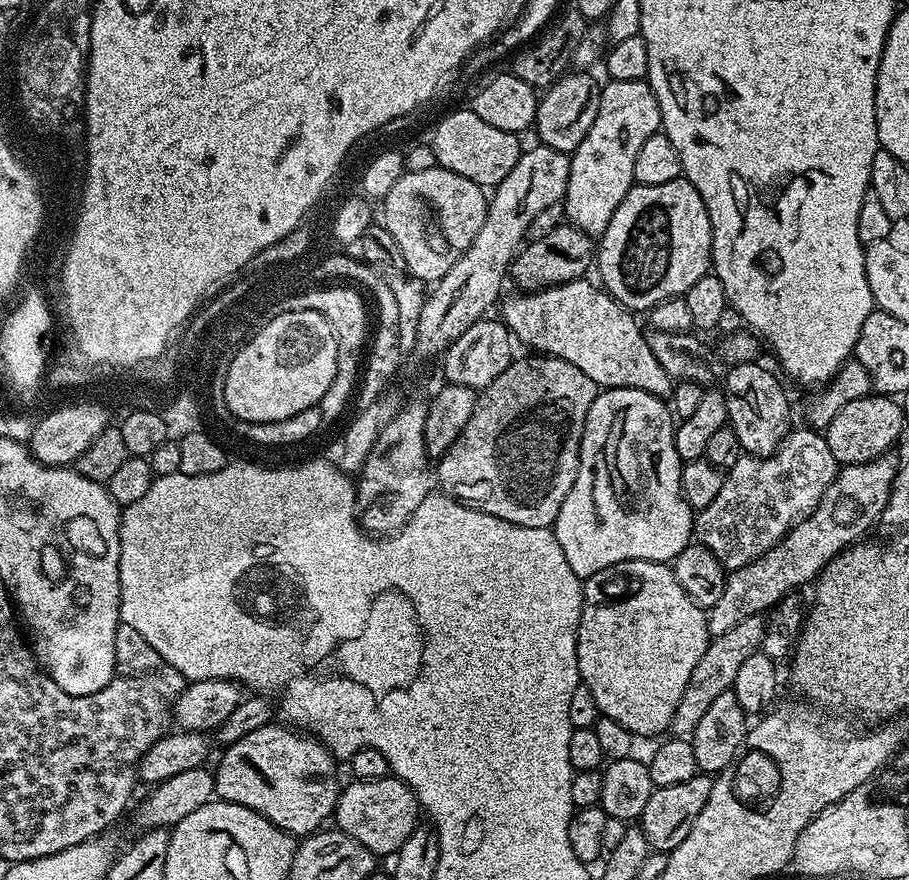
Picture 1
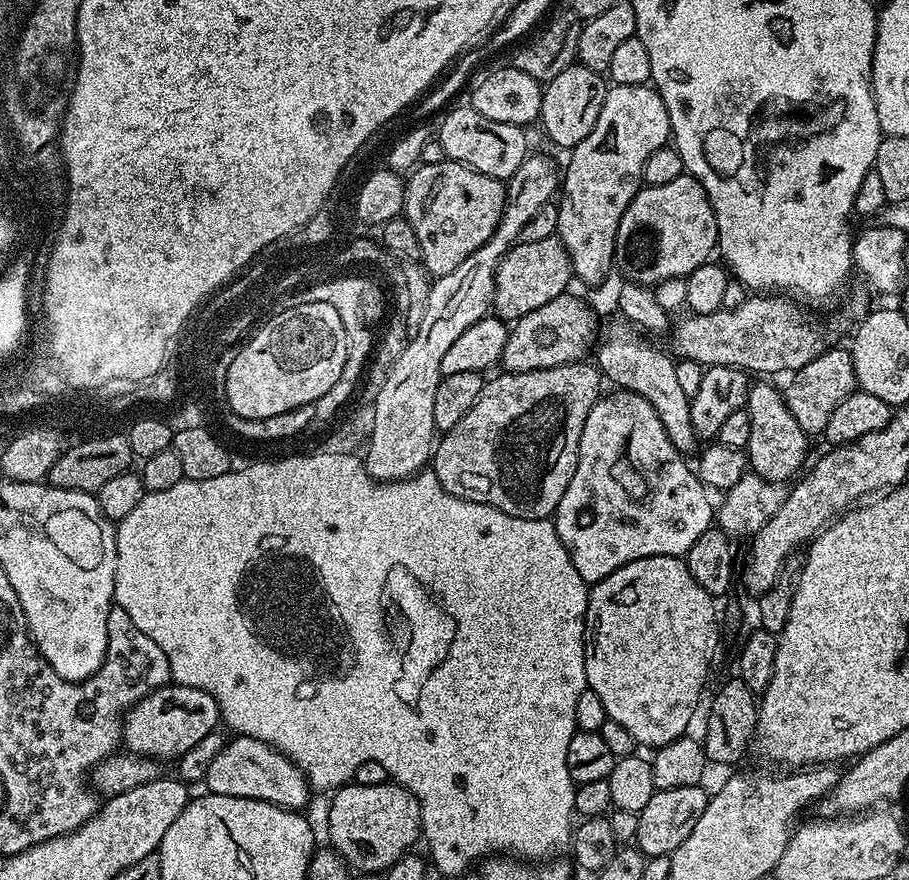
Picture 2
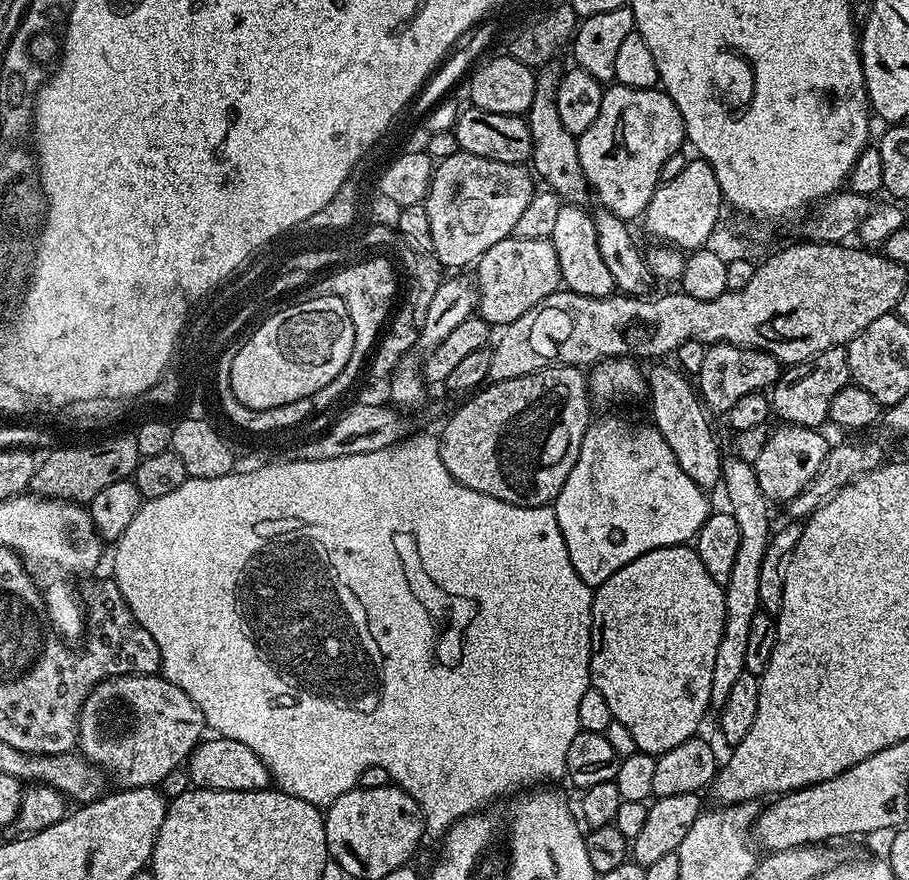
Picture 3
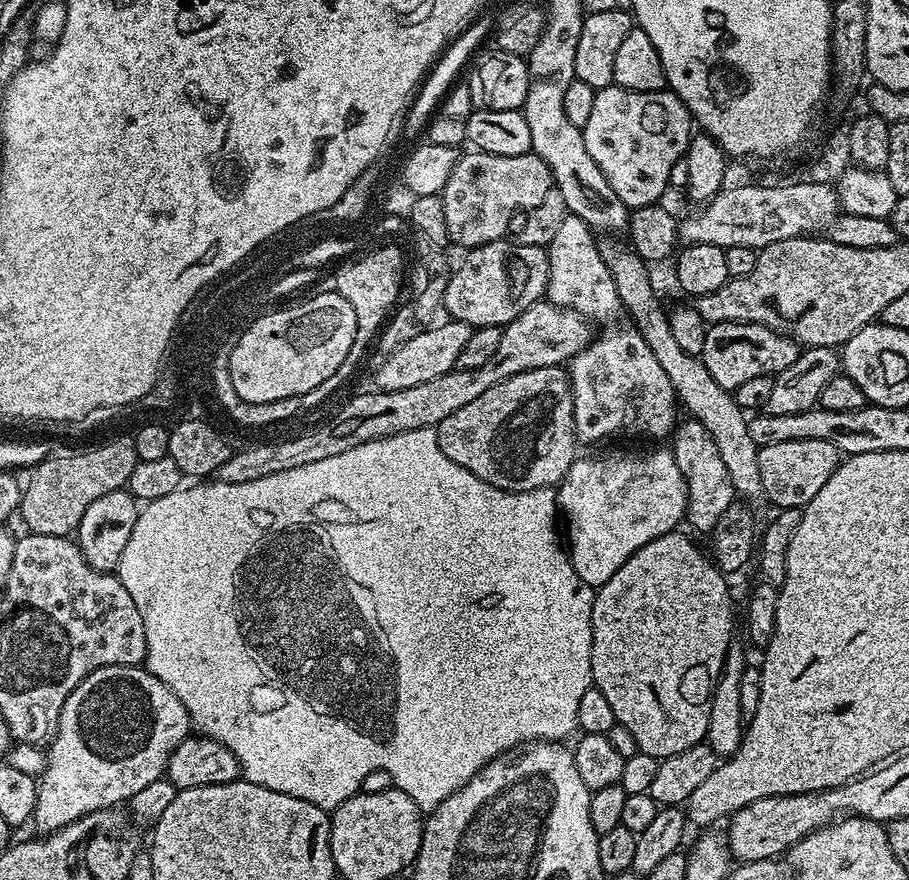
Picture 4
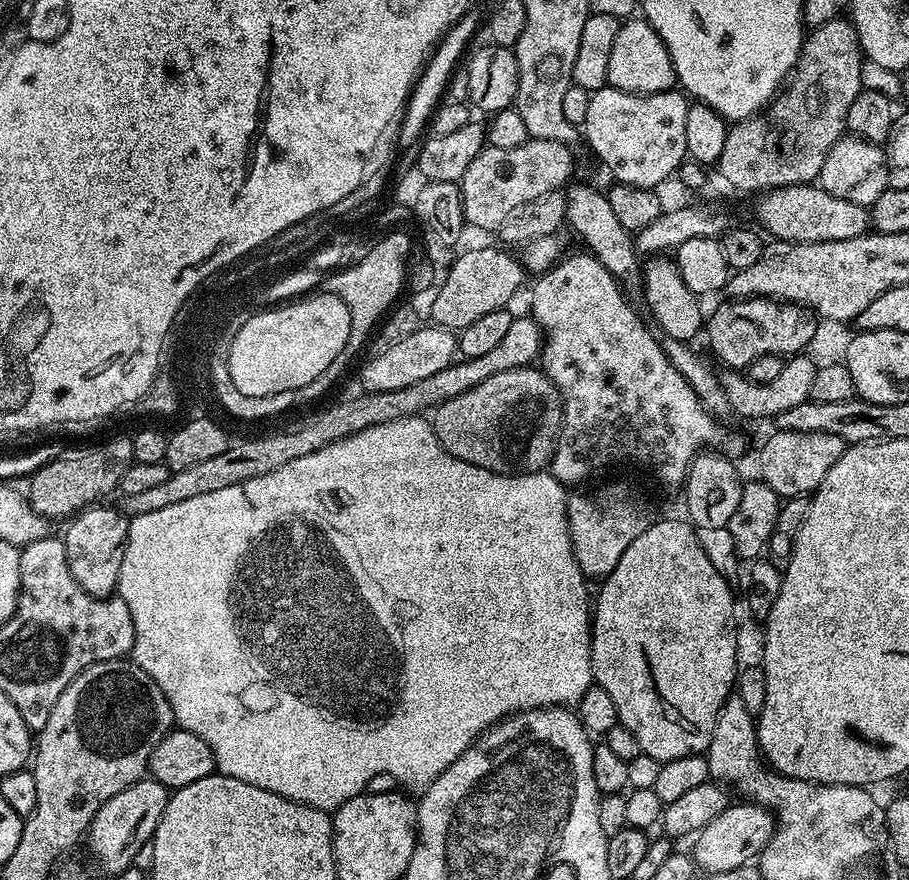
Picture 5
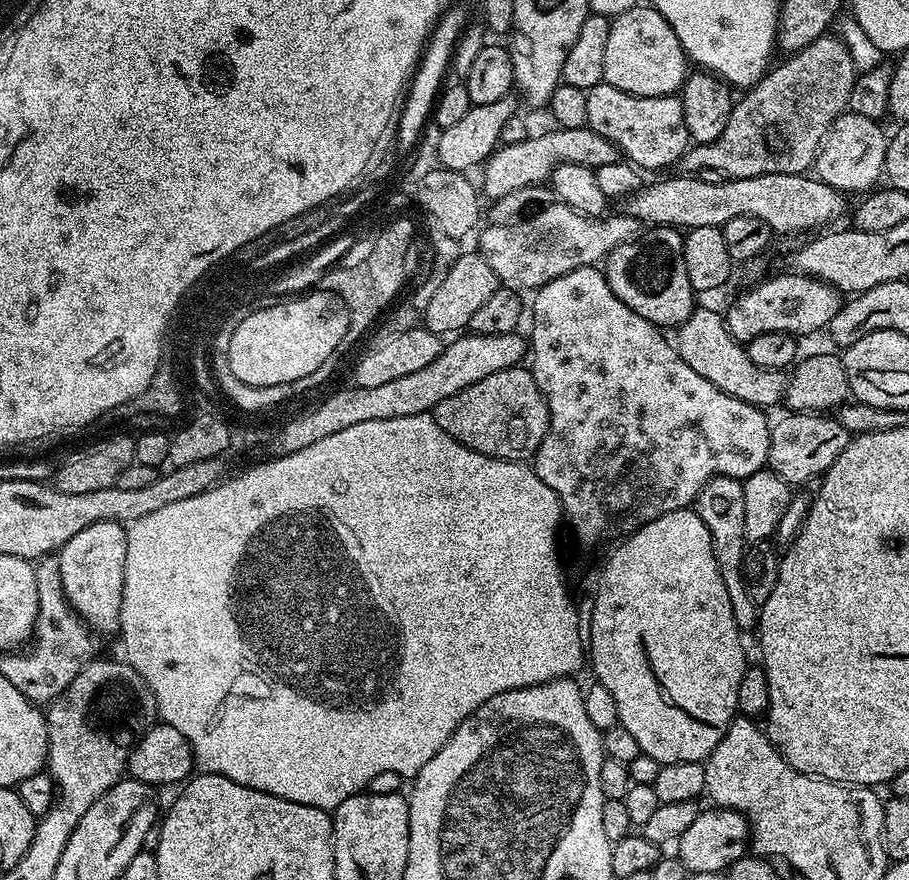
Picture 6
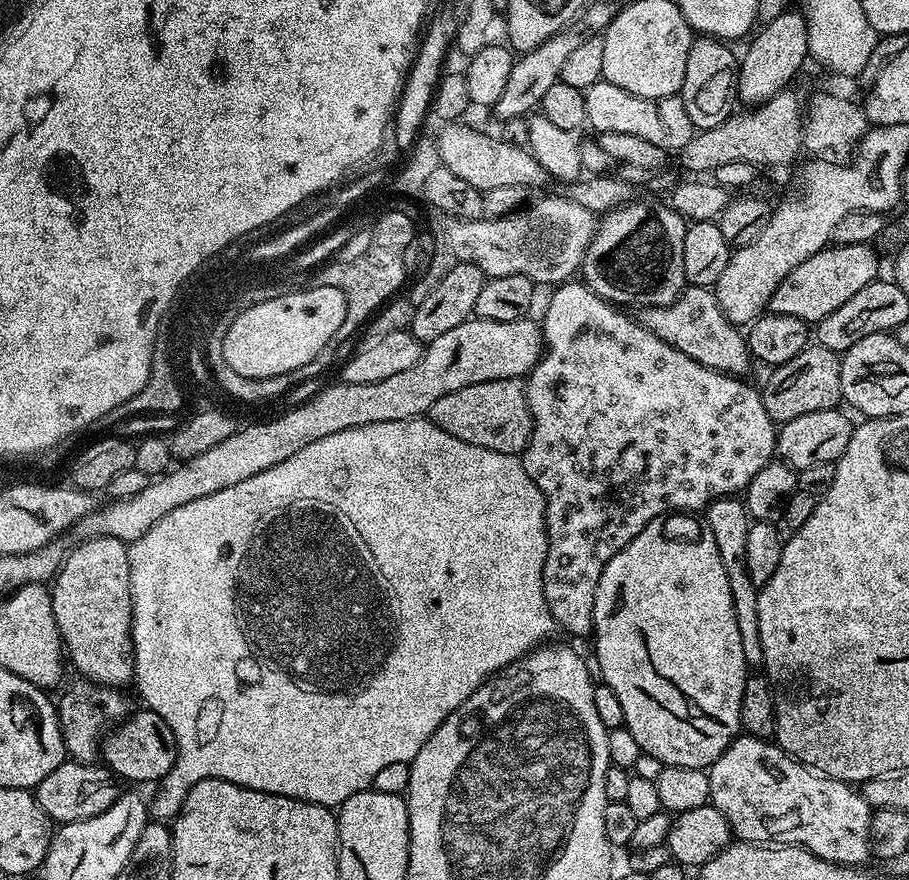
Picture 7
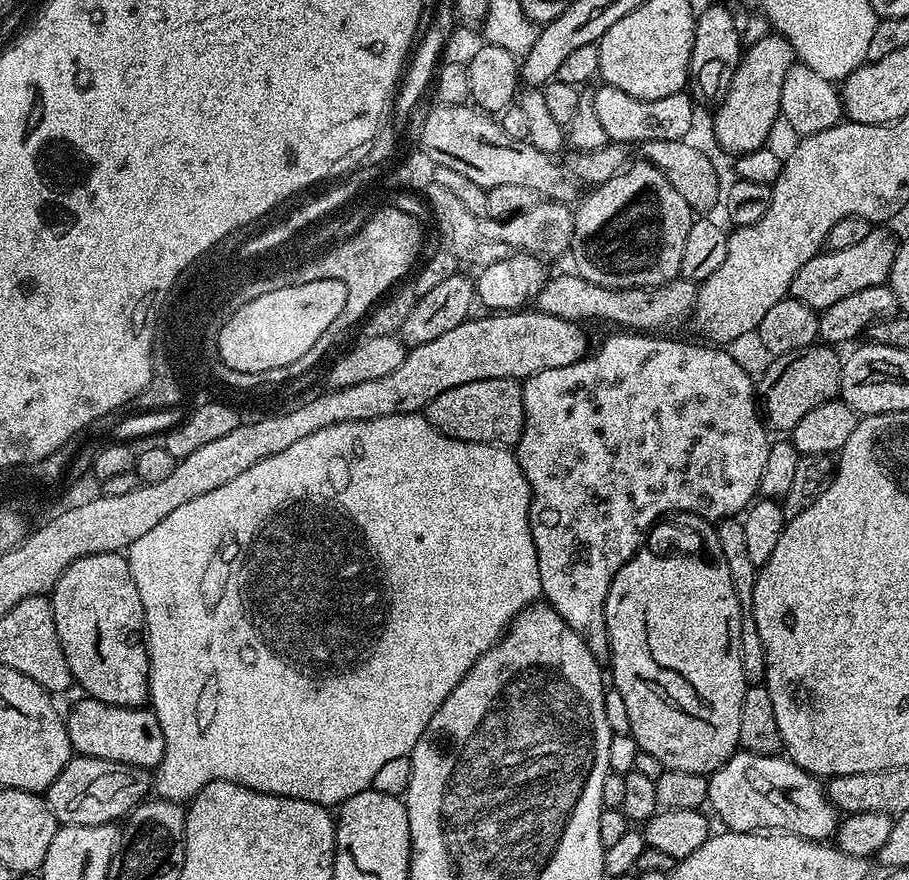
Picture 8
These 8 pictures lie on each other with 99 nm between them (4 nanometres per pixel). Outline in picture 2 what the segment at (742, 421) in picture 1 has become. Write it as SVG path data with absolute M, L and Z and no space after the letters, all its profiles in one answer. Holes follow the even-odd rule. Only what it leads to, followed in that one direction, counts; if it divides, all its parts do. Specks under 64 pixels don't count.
M753 383L748 389L746 407L750 418L750 442L746 455L751 471L775 484L788 482L808 456L810 437L804 433L802 426L798 426L798 422L794 422L794 414L790 414L779 387Z

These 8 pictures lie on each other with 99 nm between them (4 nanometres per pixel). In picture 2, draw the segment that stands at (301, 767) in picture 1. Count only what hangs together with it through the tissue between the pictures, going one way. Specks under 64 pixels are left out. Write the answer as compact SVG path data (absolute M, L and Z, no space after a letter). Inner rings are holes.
M241 735L227 741L223 750L210 763L203 783L208 784L207 791L211 794L226 794L230 798L254 798L293 810L303 809L303 804L308 800L308 792L310 793L307 778L293 760L286 758L266 742Z

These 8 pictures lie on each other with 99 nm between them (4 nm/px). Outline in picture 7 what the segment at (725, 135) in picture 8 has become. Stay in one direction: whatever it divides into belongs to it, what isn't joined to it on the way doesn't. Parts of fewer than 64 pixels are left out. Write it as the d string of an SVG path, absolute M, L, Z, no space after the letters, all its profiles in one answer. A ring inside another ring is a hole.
M799 11L783 12L778 18L774 18L774 22L763 25L759 30L761 32L754 40L747 41L748 54L745 58L743 56L738 66L735 91L744 106L765 104L771 96L785 91L796 71L803 66L804 59L807 61L810 56L806 22Z

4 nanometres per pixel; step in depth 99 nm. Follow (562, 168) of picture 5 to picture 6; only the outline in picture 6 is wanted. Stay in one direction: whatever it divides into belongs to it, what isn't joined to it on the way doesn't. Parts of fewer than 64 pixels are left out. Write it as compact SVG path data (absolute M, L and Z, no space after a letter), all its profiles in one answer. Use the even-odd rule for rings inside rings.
M555 127L529 135L528 139L517 144L497 147L482 168L482 173L484 172L482 192L489 201L493 201L502 198L504 194L510 194L510 190L543 185L559 164L577 164L595 170L598 166L621 163L621 160L620 148L602 138L602 134L598 134L593 128Z

